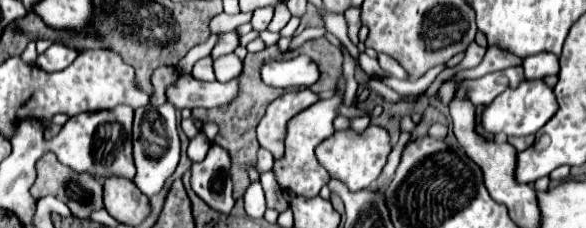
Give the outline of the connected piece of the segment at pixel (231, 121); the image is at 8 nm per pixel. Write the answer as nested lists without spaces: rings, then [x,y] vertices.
[[[271,45],[271,47],[265,47],[263,51],[259,53],[249,53],[243,61],[243,73],[241,73],[241,95],[239,99],[231,105],[231,107],[219,107],[215,111],[203,111],[203,109],[195,109],[193,111],[193,117],[199,119],[201,123],[205,121],[213,121],[219,125],[219,137],[215,139],[217,145],[229,149],[231,153],[231,159],[233,159],[233,167],[231,167],[231,175],[233,175],[233,191],[235,191],[235,199],[243,199],[243,193],[247,191],[247,185],[249,185],[249,173],[247,169],[255,169],[257,165],[257,151],[259,151],[259,141],[257,141],[257,125],[259,121],[263,119],[265,111],[267,111],[267,105],[271,101],[275,101],[277,97],[285,95],[287,89],[275,89],[275,87],[269,87],[261,81],[261,75],[259,75],[259,69],[261,65],[267,61],[267,59],[281,59],[285,57],[277,45]]]

